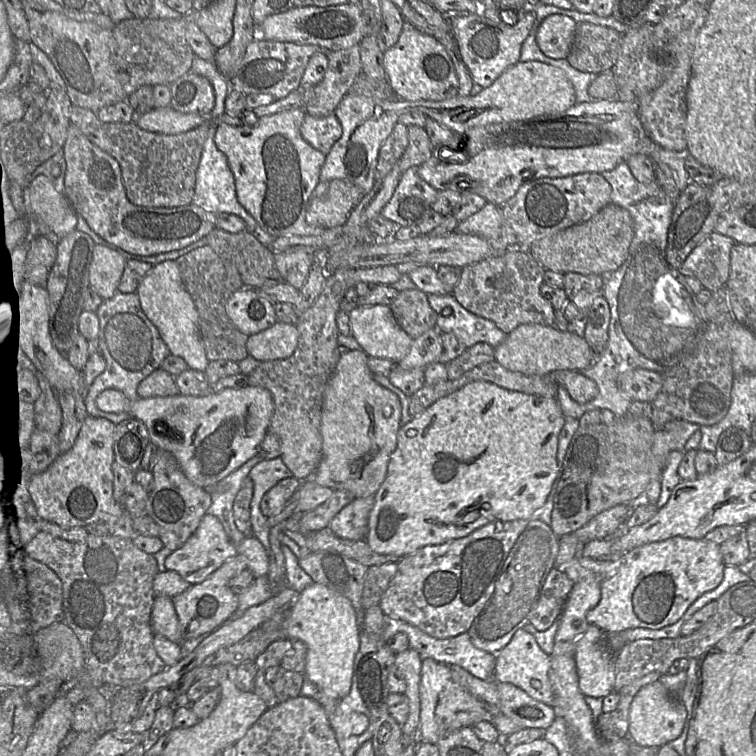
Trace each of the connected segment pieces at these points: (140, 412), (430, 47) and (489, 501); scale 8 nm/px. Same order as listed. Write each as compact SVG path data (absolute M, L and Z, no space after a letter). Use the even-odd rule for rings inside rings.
M246 386L238 389L225 389L206 396L185 396L182 394L167 397L140 398L135 402L114 389L100 393L96 405L103 412L127 412L131 418L142 421L149 432L150 442L155 448L170 452L186 478L196 486L212 488L216 483L254 457L269 432L274 411L271 393L262 387Z
M404 23L397 42L384 52L383 66L395 95L407 101L442 101L458 95L453 62L443 44L409 23Z
M483 380L471 382L452 394L440 398L419 416L401 426L398 432L397 447L390 457L385 480L374 494L374 505L368 519L366 543L379 554L405 557L425 546L439 545L465 537L476 529L492 522L529 520L534 512L545 504L556 479L559 435L565 422L566 416L557 398L508 390Z

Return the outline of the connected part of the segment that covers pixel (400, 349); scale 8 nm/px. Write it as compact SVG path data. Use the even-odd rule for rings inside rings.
M388 305L356 306L349 317L352 336L369 357L389 359L397 364L408 354L414 340L399 326Z

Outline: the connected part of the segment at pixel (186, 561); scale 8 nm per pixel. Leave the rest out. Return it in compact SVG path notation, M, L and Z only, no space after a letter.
M205 514L194 533L176 550L165 558L166 570L172 570L191 585L202 583L226 560L237 554L236 545L226 534L218 517Z

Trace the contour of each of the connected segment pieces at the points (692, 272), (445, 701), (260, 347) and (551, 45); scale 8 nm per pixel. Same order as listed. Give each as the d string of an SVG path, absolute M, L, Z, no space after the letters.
M715 230L704 238L679 268L681 274L701 282L711 292L726 285L735 241Z
M432 658L422 660L419 697L420 740L425 743L437 744L439 740L456 729L465 726L472 727L481 721L492 723L492 718L494 717L482 702L452 679L449 666Z
M276 322L268 329L249 336L247 350L260 362L282 360L294 354L298 340L296 325Z
M555 14L540 25L536 40L543 54L552 59L567 59L574 42L576 23L571 17Z

